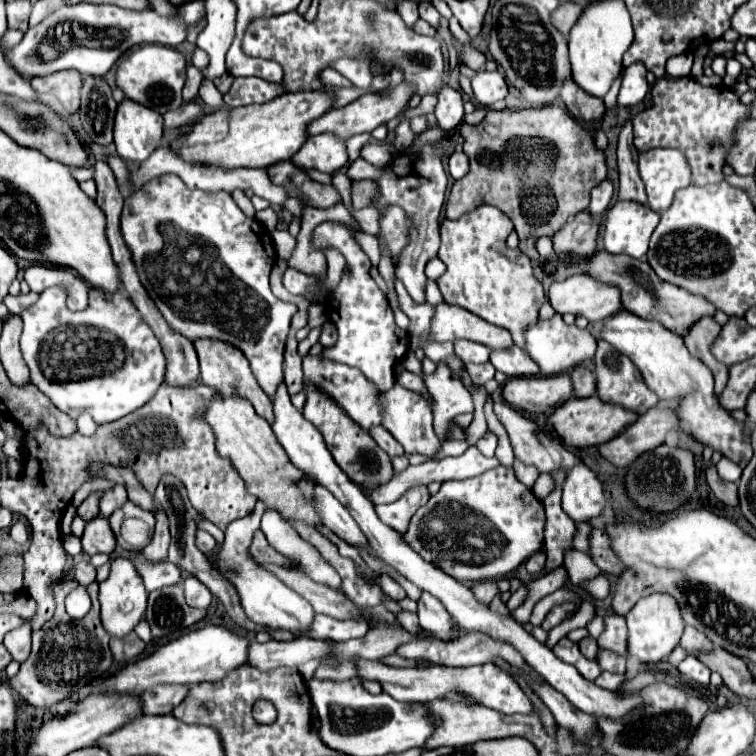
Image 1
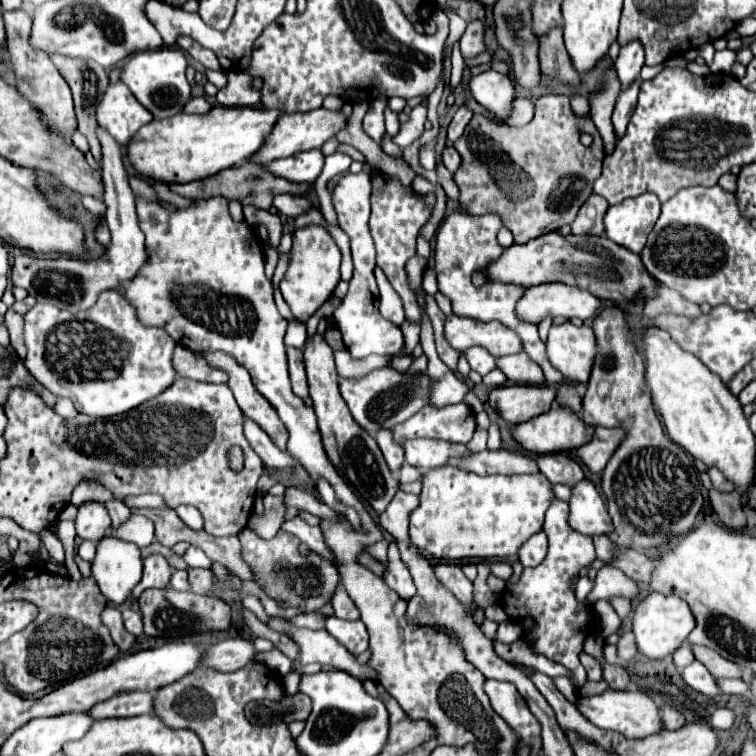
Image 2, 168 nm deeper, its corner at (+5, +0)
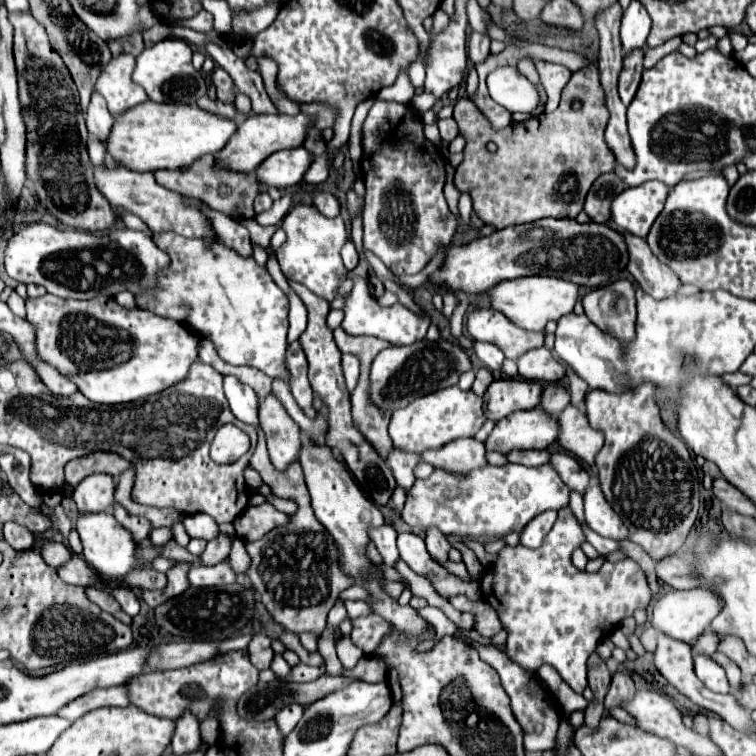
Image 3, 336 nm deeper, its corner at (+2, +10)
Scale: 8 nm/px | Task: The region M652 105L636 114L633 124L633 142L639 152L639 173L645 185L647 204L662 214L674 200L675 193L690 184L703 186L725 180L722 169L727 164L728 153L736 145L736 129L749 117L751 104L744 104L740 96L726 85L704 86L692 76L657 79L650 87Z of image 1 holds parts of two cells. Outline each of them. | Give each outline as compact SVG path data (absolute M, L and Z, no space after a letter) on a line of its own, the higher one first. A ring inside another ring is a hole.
M692 76L657 79L650 87L652 105L636 114L633 142L639 153L655 148L671 148L684 155L691 170L691 184L703 186L725 180L722 169L728 153L736 145L736 129L749 117L751 104L744 104L740 96L726 85L704 86Z
M655 148L639 153L639 173L645 185L647 204L662 214L674 200L675 193L691 184L691 170L681 151Z

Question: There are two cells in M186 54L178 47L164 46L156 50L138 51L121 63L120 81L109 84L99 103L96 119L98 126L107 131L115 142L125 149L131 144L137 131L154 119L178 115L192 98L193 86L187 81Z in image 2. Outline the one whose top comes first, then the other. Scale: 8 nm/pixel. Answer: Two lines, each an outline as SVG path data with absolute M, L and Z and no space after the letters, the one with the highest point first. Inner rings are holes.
M178 47L138 51L128 55L121 63L120 81L127 85L137 102L153 114L154 119L171 118L183 110L194 94L194 91L191 92L194 87L186 78L187 63L185 52Z
M121 81L108 85L99 103L96 119L98 126L123 149L130 146L139 129L154 120L153 114L137 102L131 90Z

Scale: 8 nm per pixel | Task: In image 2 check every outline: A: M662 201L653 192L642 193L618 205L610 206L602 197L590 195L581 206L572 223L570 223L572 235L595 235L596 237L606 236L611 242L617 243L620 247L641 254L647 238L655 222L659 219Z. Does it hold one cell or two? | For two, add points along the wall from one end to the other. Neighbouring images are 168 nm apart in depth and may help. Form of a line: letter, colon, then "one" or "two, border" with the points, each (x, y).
A: two, border (610, 206), (603, 215), (604, 235)

